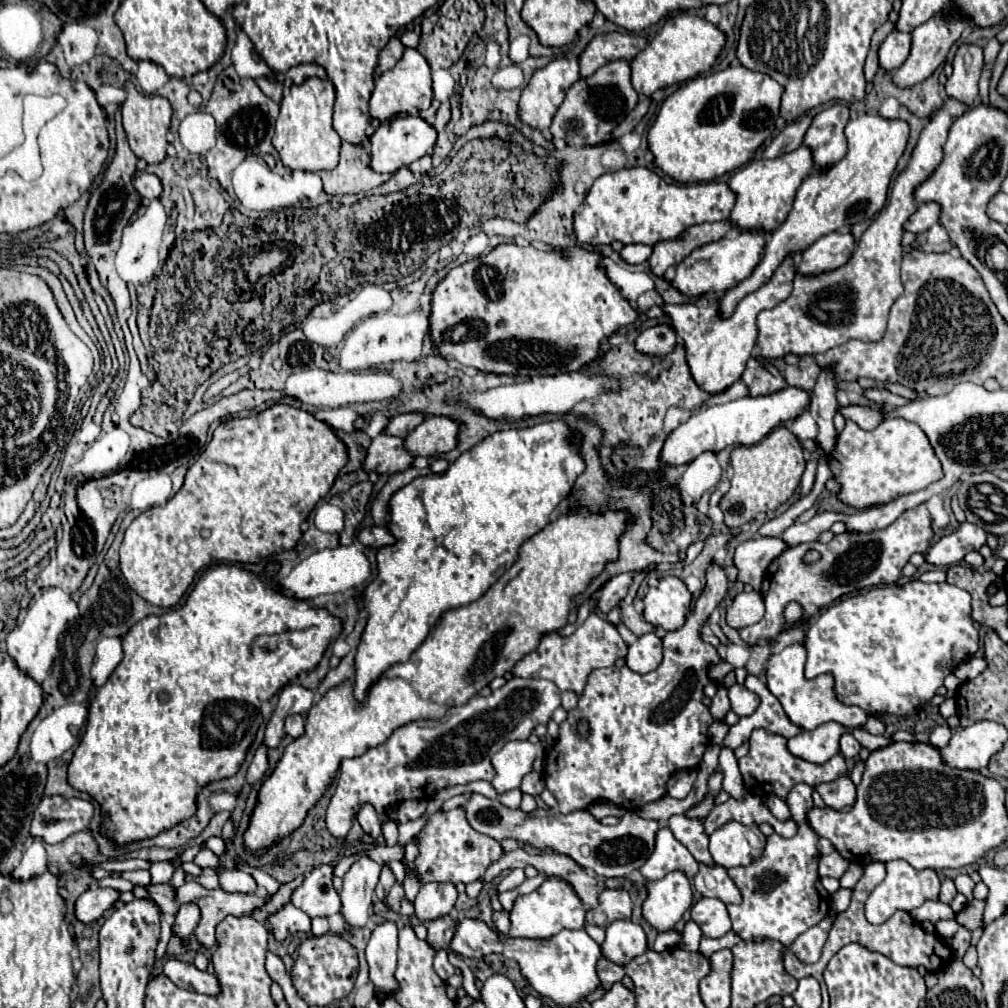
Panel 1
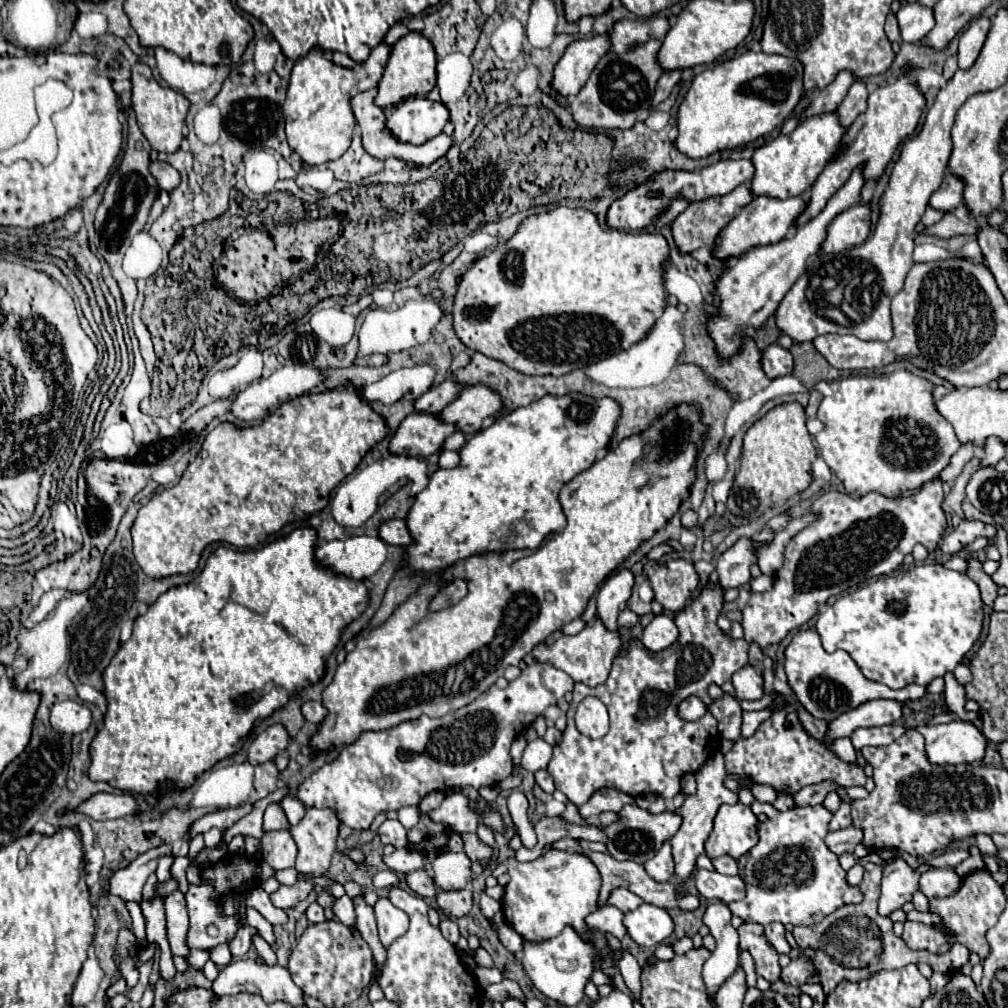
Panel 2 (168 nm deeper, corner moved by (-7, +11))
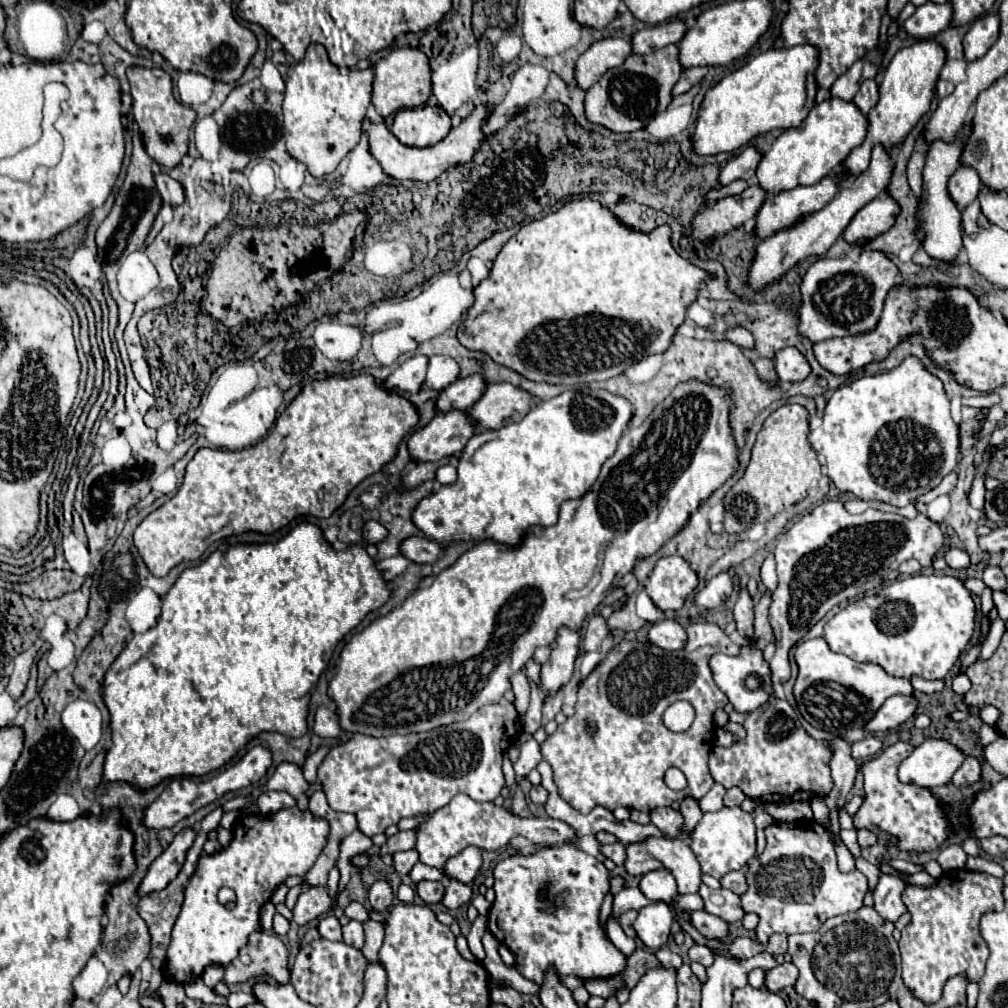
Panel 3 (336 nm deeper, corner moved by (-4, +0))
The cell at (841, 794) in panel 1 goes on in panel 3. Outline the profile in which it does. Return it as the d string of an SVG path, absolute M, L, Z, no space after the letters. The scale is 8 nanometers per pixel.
M788 802L788 804L764 804L766 810L774 816L778 822L794 822L812 818L812 810L808 802Z

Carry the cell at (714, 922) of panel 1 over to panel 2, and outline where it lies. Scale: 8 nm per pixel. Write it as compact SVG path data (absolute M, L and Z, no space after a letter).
M715 901L707 907L705 925L711 929L711 935L717 941L717 949L705 961L703 967L703 981L709 1003L715 1007L715 993L717 989L737 971L739 967L739 935L737 929L731 925L731 911L725 903Z

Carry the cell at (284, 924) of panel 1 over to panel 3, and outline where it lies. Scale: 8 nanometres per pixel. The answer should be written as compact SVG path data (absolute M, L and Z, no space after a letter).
M326 914L318 920L318 932L320 932L322 938L342 940L342 926L340 926L338 918L334 918L332 914Z

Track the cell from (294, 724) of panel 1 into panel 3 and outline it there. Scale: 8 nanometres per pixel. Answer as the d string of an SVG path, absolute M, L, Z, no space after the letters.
M320 706L314 714L314 726L312 732L320 738L336 738L340 734L340 726L338 726L338 716L336 712L328 710L326 706Z

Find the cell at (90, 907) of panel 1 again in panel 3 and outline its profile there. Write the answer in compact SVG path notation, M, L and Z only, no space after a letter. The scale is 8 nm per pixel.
M188 828L174 836L170 846L148 866L148 872L142 878L140 888L136 890L138 896L146 896L150 892L164 890L166 884L176 878L176 874L180 872L180 866L184 864L186 852L194 842L194 836L196 836L196 832L188 830Z

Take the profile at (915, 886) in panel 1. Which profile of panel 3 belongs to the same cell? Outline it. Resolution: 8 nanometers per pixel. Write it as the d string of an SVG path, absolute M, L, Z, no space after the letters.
M886 874L880 876L878 886L874 890L874 908L884 920L896 922L906 912L906 904L902 902L904 888L906 882L902 878Z

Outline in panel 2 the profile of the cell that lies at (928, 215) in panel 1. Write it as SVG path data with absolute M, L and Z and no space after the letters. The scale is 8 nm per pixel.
M947 173L941 187L931 195L929 205L939 211L953 211L963 201L963 189L965 189L965 179Z

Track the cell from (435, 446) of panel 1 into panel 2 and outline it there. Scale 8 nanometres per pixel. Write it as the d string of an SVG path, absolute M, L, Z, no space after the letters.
M465 387L461 395L447 405L439 415L447 423L455 423L459 431L477 433L485 419L493 419L503 409L501 395L491 387Z

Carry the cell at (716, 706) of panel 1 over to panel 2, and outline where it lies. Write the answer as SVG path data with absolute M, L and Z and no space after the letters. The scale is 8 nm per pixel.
M731 695L717 699L709 711L719 721L719 733L723 739L739 739L741 737L741 707L739 701Z

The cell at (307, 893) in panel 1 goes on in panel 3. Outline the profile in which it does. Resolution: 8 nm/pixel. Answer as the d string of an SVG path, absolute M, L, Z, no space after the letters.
M348 920L348 924L342 926L342 936L344 936L344 942L354 948L362 948L364 944L364 930L362 930L362 924L356 920Z

